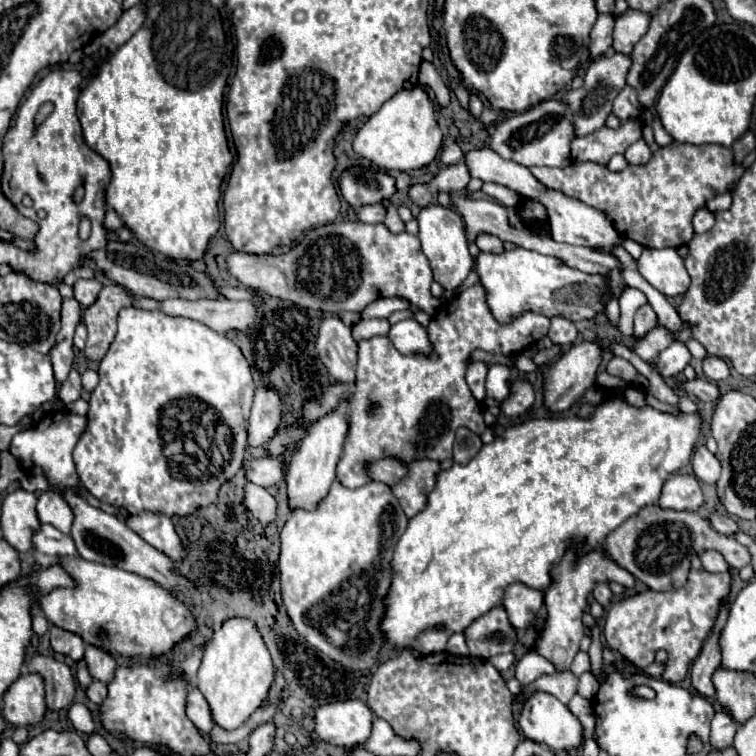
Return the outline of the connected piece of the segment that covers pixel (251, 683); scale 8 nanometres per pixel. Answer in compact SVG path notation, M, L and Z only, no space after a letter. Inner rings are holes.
M231 617L207 641L195 683L211 705L213 721L223 729L237 729L261 707L273 683L273 663L269 649L251 619Z

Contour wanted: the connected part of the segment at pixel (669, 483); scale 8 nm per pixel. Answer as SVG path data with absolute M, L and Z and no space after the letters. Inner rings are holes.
M673 473L663 485L659 505L663 509L675 509L675 511L699 509L703 505L703 493L697 477Z

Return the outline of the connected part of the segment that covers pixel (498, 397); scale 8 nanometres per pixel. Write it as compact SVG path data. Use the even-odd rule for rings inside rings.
M491 365L485 381L487 397L495 401L503 401L509 393L509 383L511 383L511 369L505 365Z

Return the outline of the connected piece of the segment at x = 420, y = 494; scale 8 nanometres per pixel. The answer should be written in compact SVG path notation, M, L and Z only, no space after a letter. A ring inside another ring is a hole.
M413 459L407 465L407 475L391 485L393 495L403 507L407 517L419 513L427 501L427 493L435 487L435 475L439 473L439 463L433 459Z

